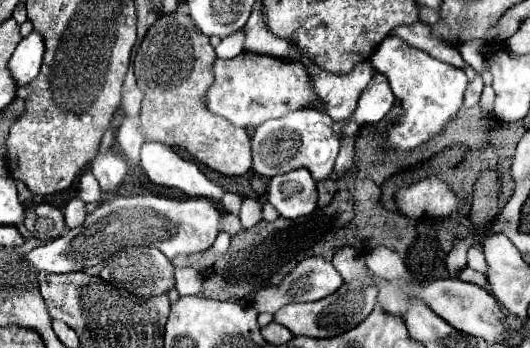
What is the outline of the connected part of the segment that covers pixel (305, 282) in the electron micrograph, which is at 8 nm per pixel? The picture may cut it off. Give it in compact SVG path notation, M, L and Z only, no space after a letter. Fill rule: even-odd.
M308 257L308 259L302 259L292 271L290 275L284 277L284 281L276 287L268 287L268 289L262 289L256 293L254 297L254 307L258 313L266 311L266 313L274 313L278 311L282 305L286 303L296 303L296 301L318 301L326 295L332 295L340 285L342 285L342 277L340 273L334 269L334 265L322 257Z

